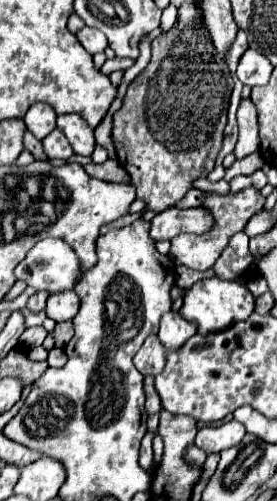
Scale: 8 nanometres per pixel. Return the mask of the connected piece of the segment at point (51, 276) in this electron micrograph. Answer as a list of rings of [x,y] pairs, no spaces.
[[[44,238],[18,264],[16,278],[36,290],[66,292],[82,278],[82,266],[74,250],[56,238]]]

